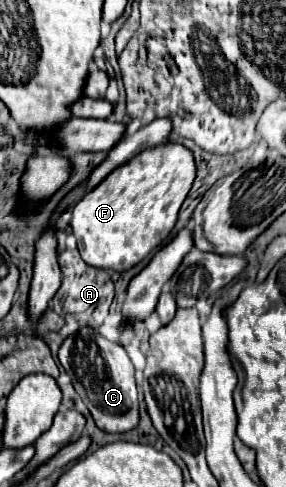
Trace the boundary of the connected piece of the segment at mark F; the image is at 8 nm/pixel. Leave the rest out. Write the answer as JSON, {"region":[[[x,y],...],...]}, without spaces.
{"region":[[[163,143],[135,155],[127,165],[113,169],[103,183],[91,189],[81,201],[71,207],[71,231],[77,237],[77,247],[85,263],[93,267],[111,267],[115,271],[127,271],[143,261],[161,241],[171,233],[177,221],[181,203],[185,201],[195,179],[193,153],[179,143]]]}

